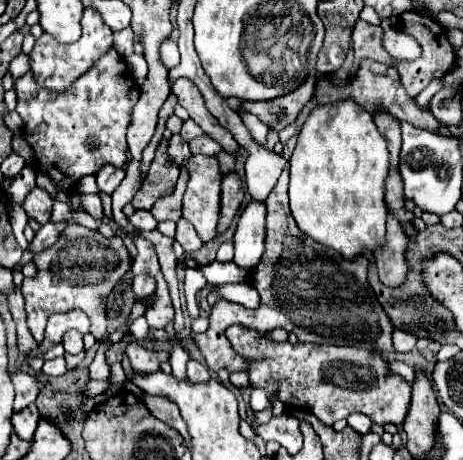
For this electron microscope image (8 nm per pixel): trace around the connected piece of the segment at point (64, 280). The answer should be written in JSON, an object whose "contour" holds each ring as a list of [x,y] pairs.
{"contour":[[[68,225],[60,235],[60,241],[42,253],[34,255],[38,273],[36,277],[24,277],[22,295],[26,299],[28,327],[34,339],[44,339],[46,321],[52,313],[68,313],[70,309],[82,309],[92,321],[92,333],[100,339],[106,331],[106,297],[118,283],[118,279],[130,269],[130,255],[120,237],[116,237],[116,249],[110,247],[112,239],[102,237],[82,225]]]}

